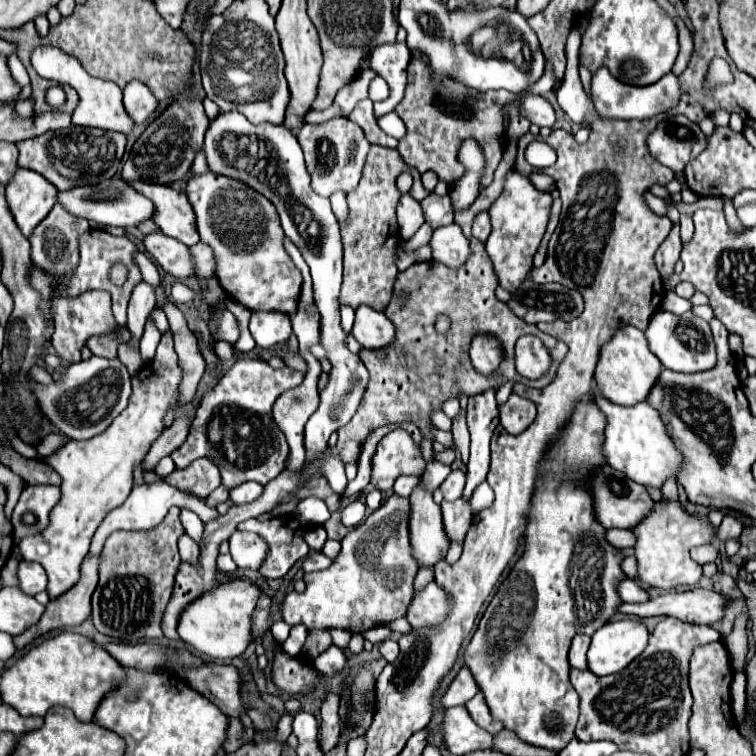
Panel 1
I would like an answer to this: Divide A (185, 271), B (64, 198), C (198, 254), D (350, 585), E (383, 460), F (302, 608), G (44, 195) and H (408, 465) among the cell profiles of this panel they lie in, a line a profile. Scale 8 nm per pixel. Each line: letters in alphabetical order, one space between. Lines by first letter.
A
B
C
D F
E H
G

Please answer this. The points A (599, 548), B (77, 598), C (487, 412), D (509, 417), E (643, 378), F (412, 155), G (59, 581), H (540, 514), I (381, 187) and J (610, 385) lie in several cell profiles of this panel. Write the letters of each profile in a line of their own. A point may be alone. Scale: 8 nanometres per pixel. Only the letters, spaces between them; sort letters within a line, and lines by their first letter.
A H
B
C
D
E J
F
G
I

